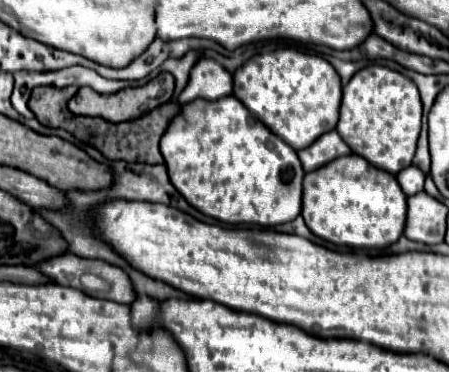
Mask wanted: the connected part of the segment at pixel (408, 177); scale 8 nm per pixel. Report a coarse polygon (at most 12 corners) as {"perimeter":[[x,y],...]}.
{"perimeter":[[414,165],[396,173],[408,197],[424,189],[424,173]]}

